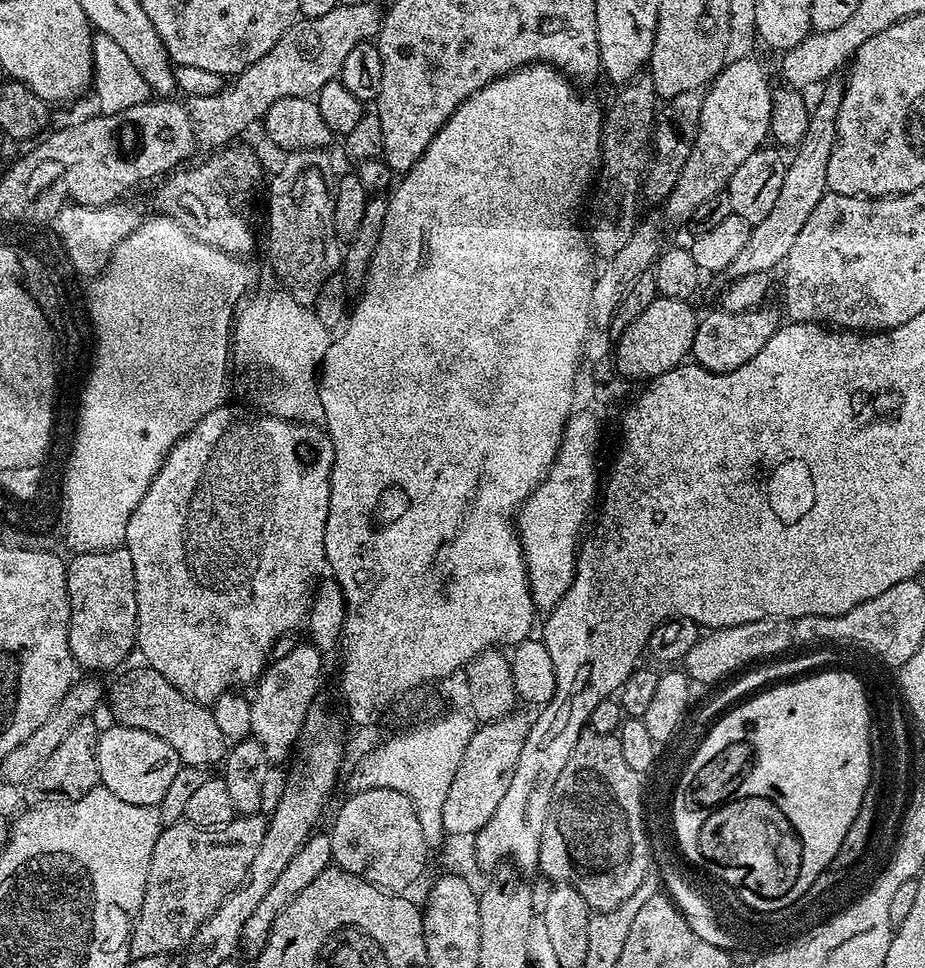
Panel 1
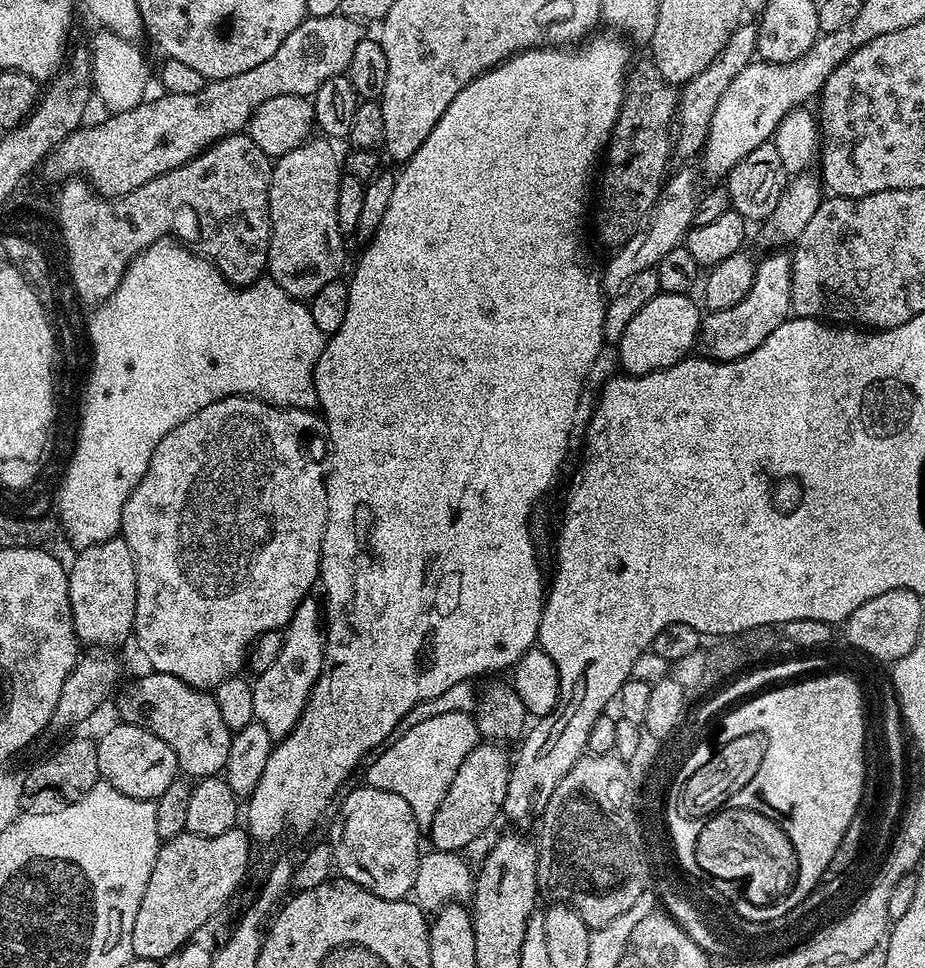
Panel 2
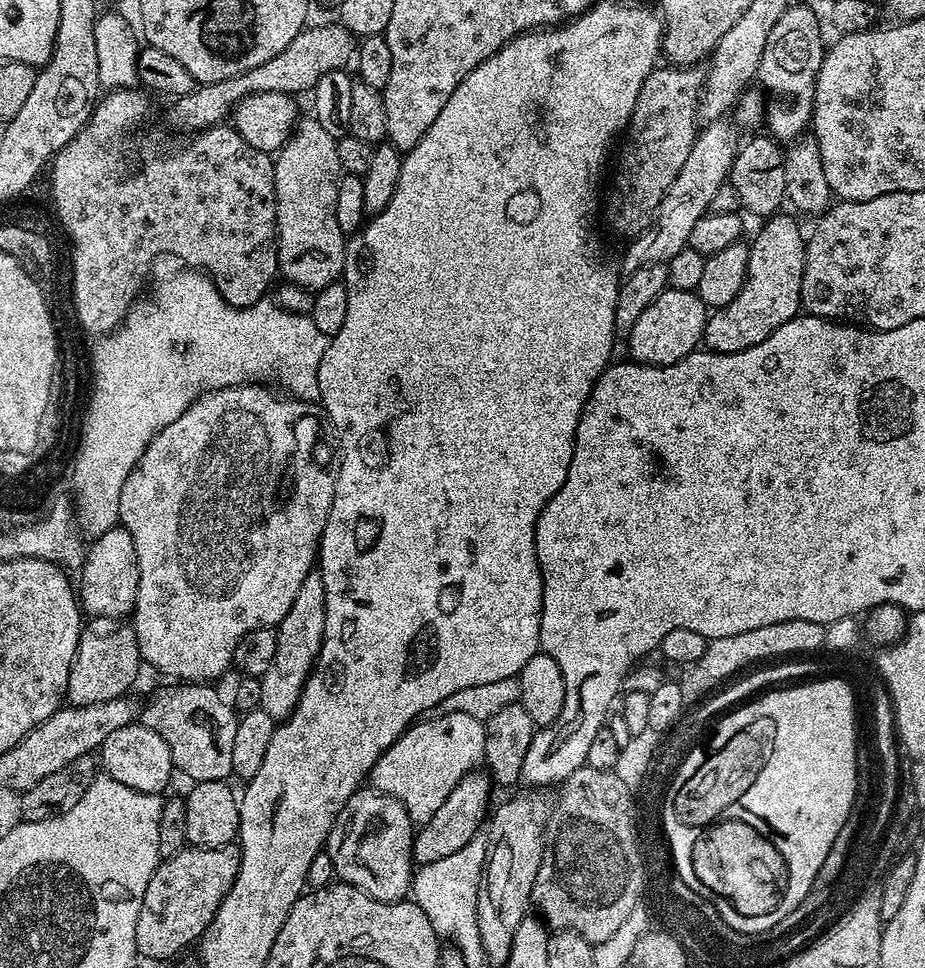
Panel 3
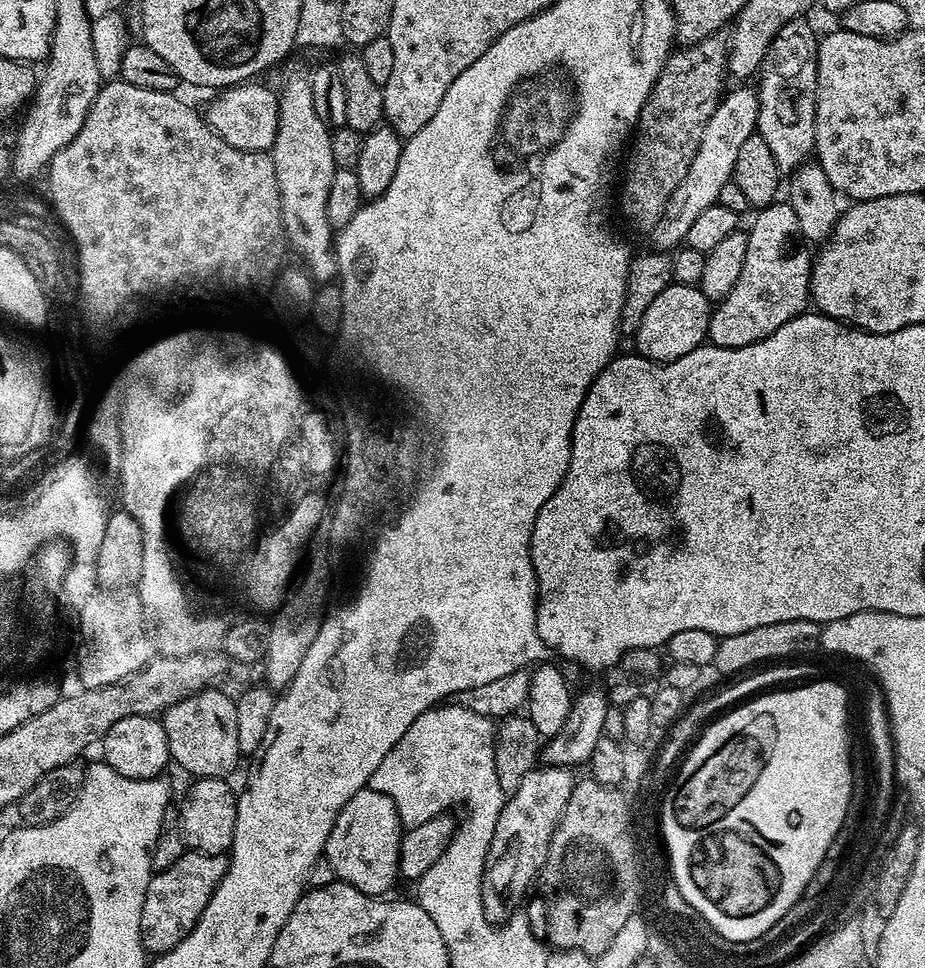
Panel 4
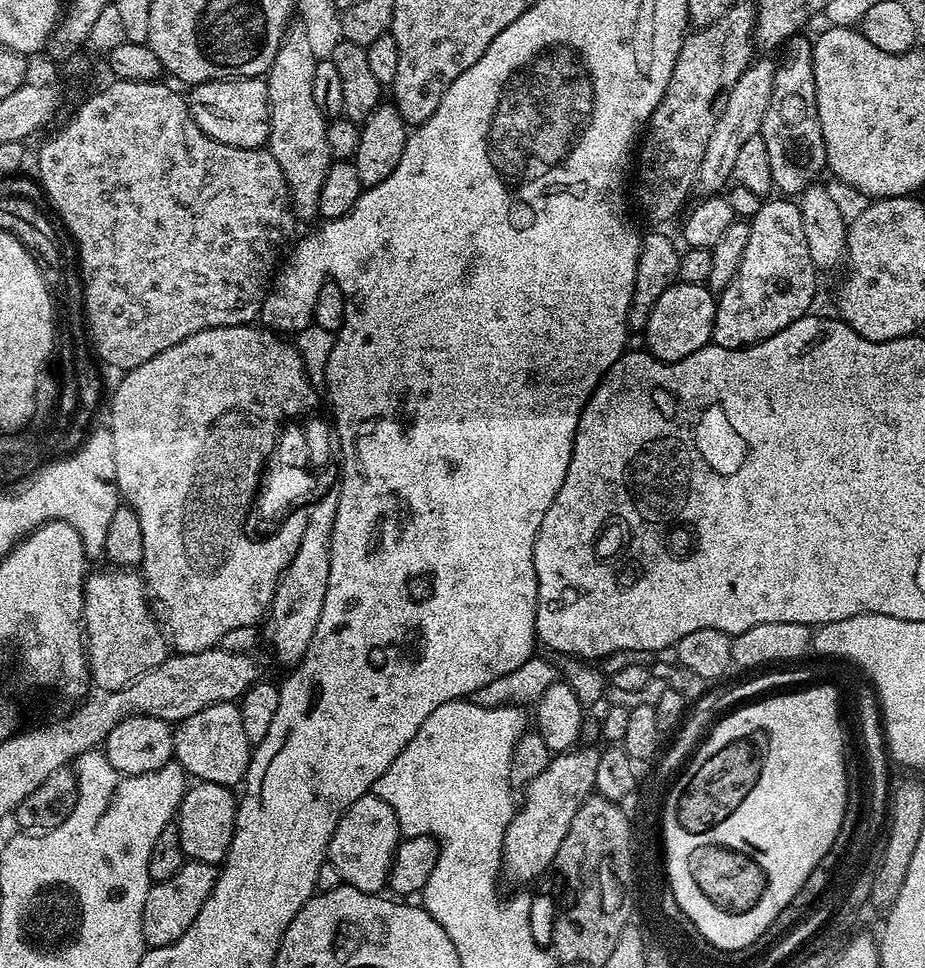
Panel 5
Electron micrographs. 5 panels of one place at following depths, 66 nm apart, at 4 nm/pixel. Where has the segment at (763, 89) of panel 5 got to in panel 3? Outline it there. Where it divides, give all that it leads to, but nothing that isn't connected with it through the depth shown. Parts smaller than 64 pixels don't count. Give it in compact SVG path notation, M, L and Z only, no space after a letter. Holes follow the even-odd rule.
M721 118L709 121L697 133L686 163L682 165L682 170L678 170L678 178L674 178L670 190L666 190L656 215L652 217L652 225L641 236L635 237L629 243L632 245L625 250L625 273L651 264L667 264L670 258L674 258L674 254L678 254L678 250L688 247L690 230L694 230L698 218L709 211L713 196L731 175L733 160L740 145L740 138L736 136L737 129L733 128Z

